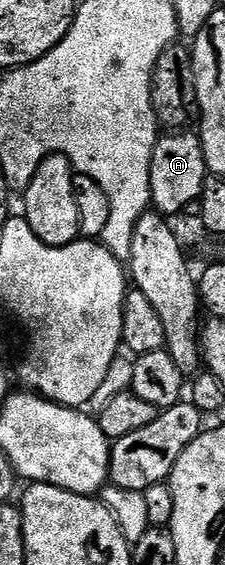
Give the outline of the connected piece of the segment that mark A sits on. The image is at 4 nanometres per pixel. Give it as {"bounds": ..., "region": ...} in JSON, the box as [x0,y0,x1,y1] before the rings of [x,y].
{"bounds":[151,130,207,218],"region":[[[173,130],[158,135],[151,154],[151,204],[160,215],[174,218],[201,199],[207,169],[200,135],[193,130]]]}

